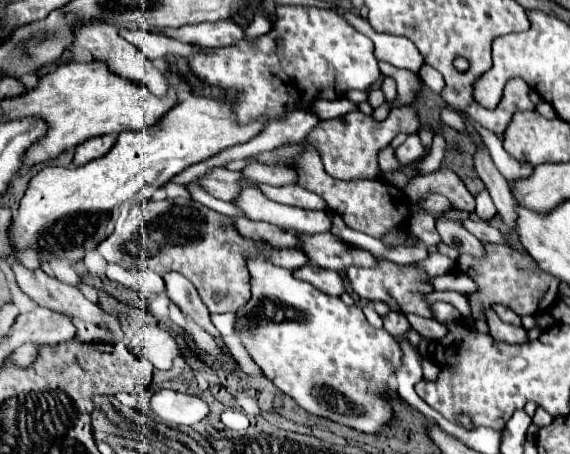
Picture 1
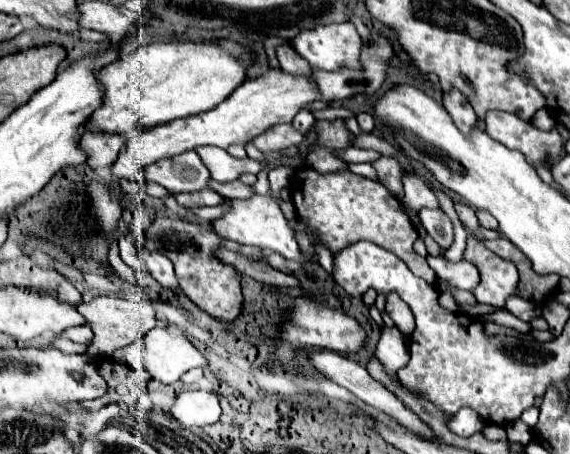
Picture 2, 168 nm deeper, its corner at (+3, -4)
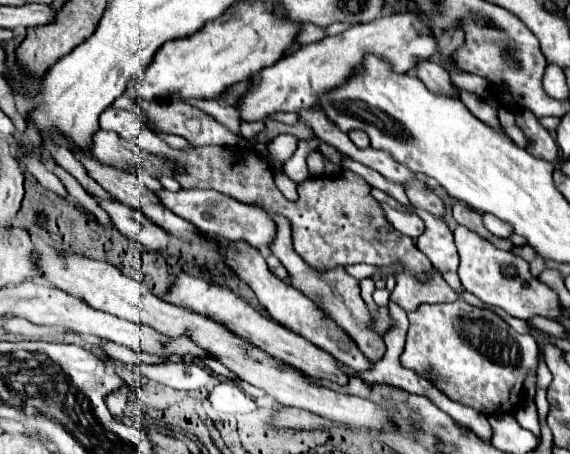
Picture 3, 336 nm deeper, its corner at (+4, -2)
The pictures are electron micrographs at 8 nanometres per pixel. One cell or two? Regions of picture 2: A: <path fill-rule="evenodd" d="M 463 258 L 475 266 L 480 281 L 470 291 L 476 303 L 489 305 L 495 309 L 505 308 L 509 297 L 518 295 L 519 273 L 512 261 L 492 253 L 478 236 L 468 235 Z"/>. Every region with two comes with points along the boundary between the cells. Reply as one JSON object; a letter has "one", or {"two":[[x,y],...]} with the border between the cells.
{"A":"one"}

